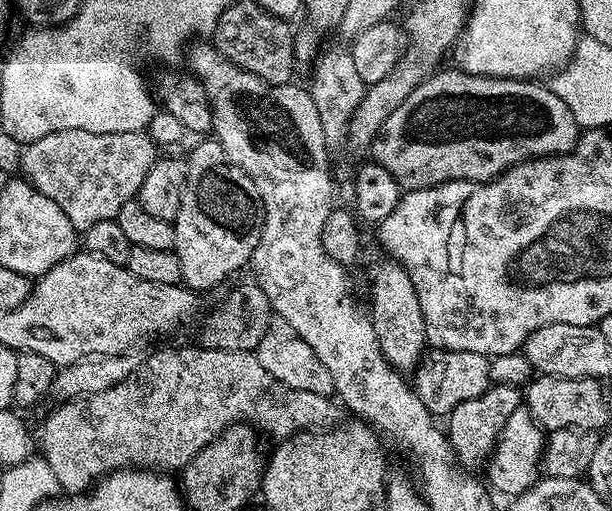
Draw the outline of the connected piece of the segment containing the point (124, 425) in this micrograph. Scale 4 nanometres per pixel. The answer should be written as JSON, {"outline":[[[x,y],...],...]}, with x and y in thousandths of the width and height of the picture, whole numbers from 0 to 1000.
{"outline":[[[312,675],[299,683],[258,683],[196,750],[162,769],[103,783],[96,800],[77,812],[69,832],[65,886],[75,896],[78,914],[85,914],[96,959],[114,969],[139,965],[193,918],[296,922],[374,832],[400,828],[441,855],[466,859],[495,843],[526,843],[554,830],[554,795],[539,777],[510,773],[510,765],[484,765],[444,742],[444,734],[425,718],[413,689],[332,683]]]}

